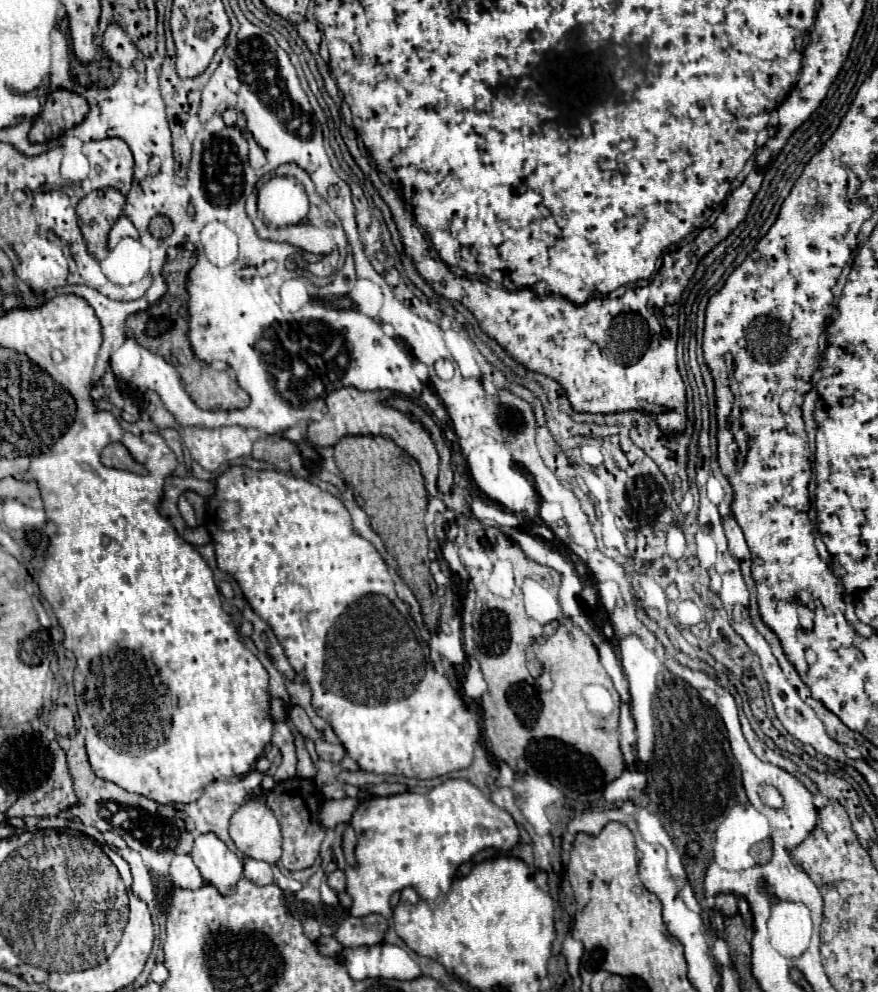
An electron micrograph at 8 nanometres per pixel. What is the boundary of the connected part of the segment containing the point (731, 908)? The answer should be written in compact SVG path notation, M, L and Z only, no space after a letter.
M718 894L716 896L716 910L720 910L724 916L734 916L738 912L734 894Z

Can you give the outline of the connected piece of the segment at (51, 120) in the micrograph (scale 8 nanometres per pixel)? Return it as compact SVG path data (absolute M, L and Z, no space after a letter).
M58 88L48 94L42 112L34 118L30 128L32 142L46 142L62 136L68 128L82 122L88 114L88 102L84 96Z

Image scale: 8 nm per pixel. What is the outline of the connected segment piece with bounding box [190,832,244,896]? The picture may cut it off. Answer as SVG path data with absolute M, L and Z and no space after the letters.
M208 832L198 836L190 856L198 866L204 882L212 884L222 896L234 892L238 880L242 878L244 866L242 860L216 838L216 834Z

